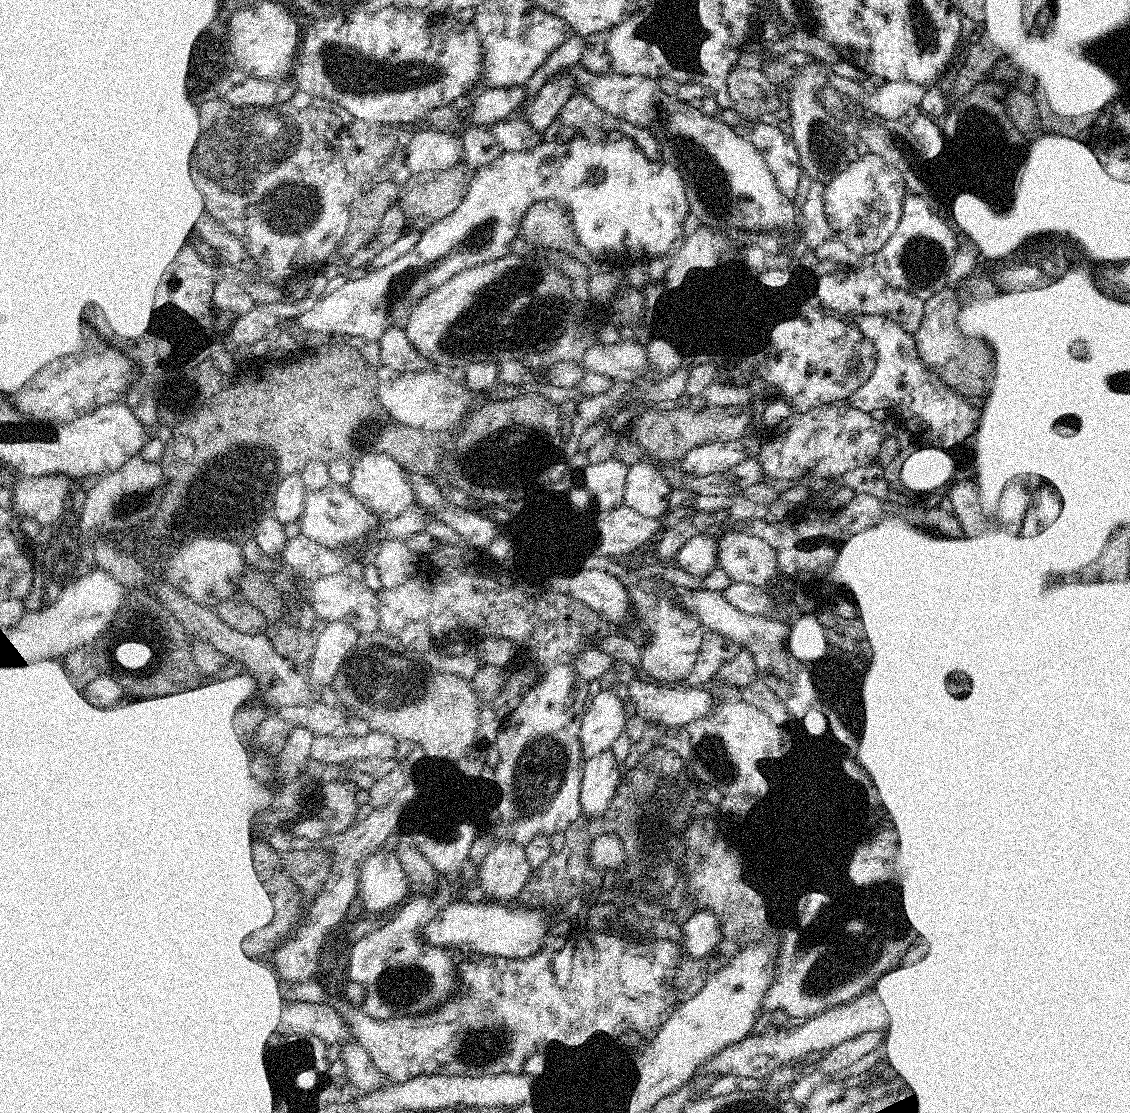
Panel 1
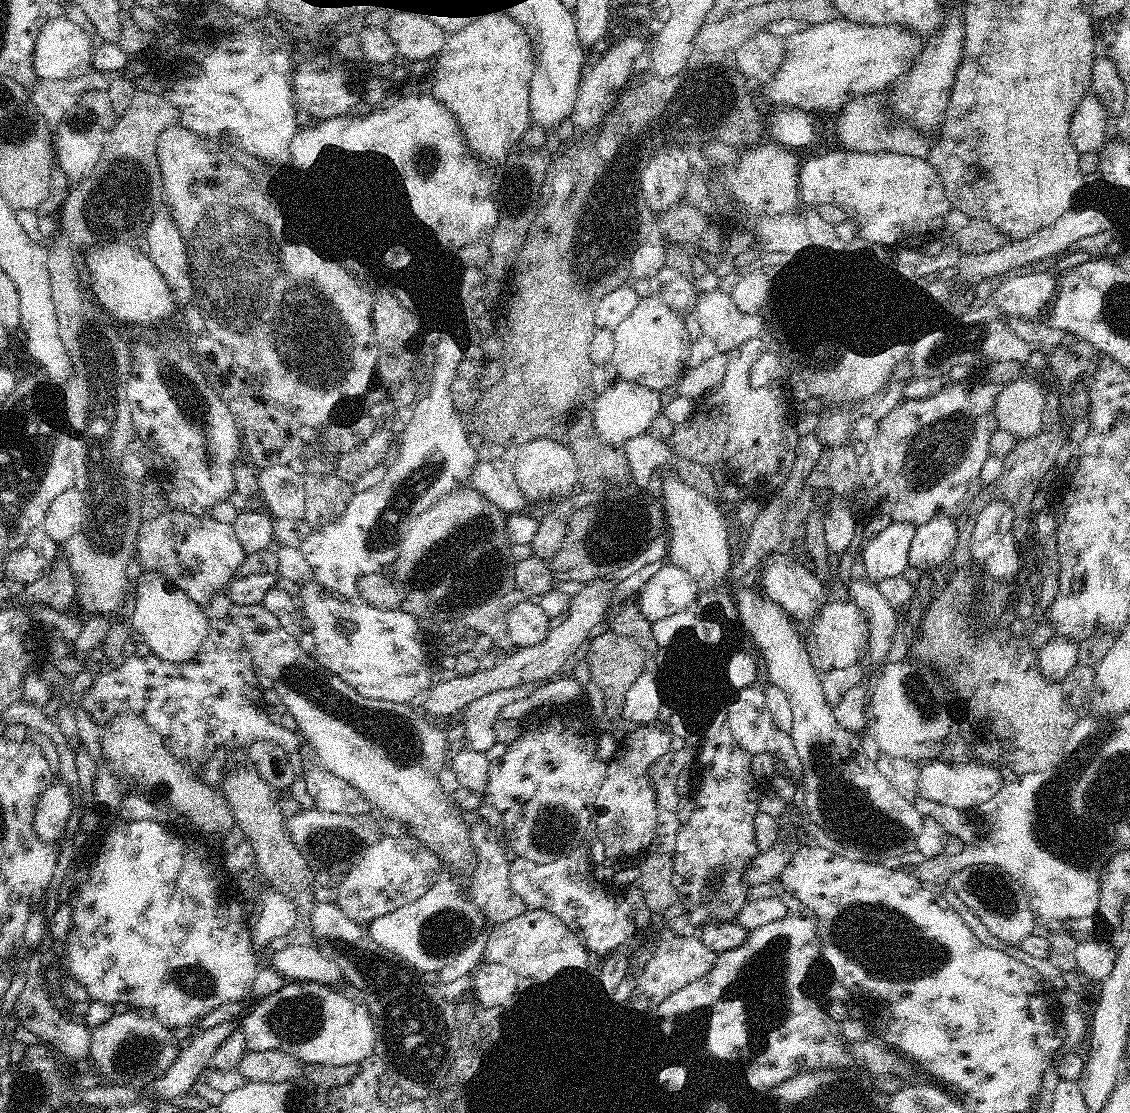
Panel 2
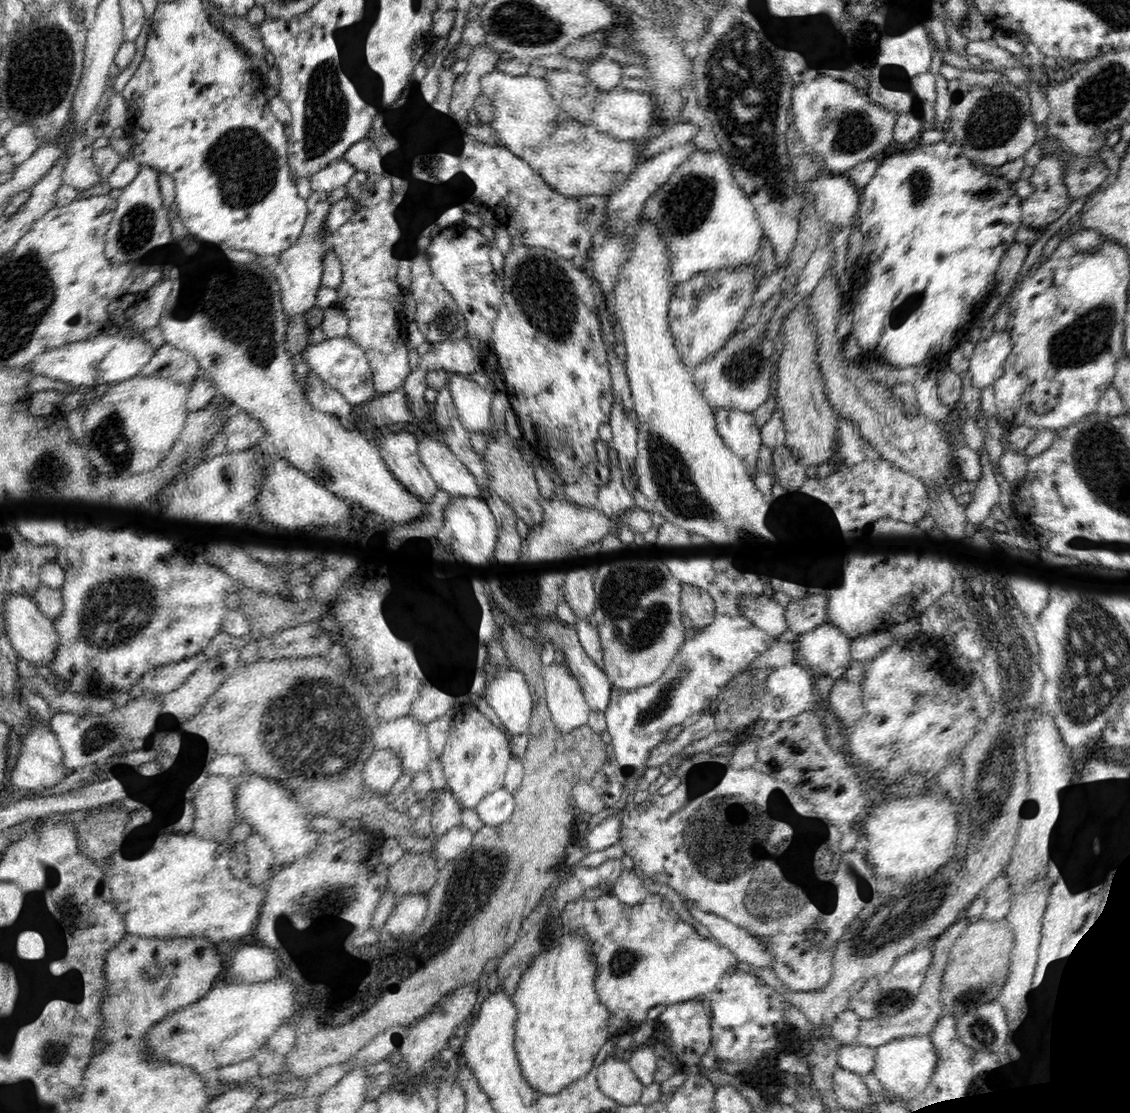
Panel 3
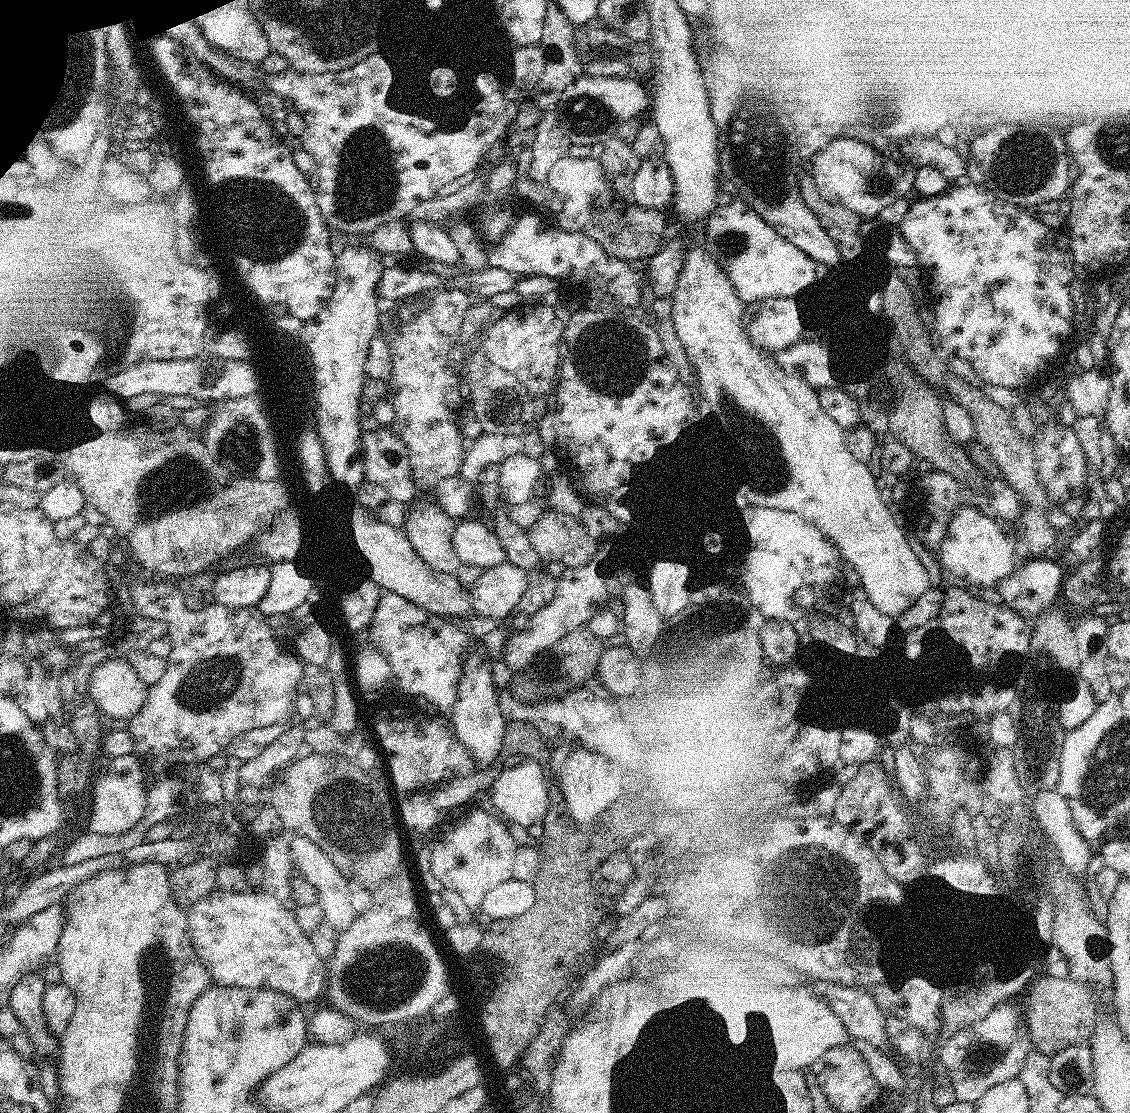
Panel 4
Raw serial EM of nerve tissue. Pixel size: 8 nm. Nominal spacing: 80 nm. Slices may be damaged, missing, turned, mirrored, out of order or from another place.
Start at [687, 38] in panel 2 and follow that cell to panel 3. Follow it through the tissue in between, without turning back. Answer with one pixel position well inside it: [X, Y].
[339, 1106]

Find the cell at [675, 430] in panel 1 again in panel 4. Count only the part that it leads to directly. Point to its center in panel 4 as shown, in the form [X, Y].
[558, 536]

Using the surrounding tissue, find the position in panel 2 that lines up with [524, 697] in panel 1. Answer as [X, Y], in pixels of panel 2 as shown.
[857, 457]

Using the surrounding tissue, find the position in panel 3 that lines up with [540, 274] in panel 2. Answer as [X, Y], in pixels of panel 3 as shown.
[541, 859]

